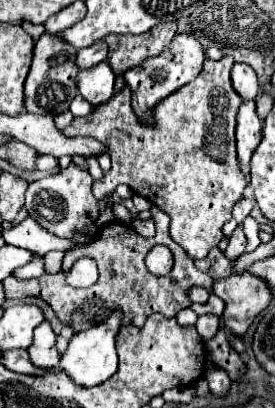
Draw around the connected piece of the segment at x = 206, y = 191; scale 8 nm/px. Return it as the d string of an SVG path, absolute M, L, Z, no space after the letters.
M223 55L219 61L205 59L197 79L161 99L153 107L153 123L143 123L137 119L137 113L131 107L131 89L125 85L115 97L109 99L109 103L93 107L93 111L85 117L75 117L73 123L63 129L63 133L69 137L91 135L99 139L111 155L111 169L104 173L102 179L93 182L94 197L103 199L113 193L117 185L129 185L133 193L149 199L171 217L171 237L187 251L191 259L203 259L213 247L219 245L223 239L223 225L231 219L231 211L247 187L247 179L235 151L235 115L243 99L235 93L231 83L233 63L235 61L231 55Z

